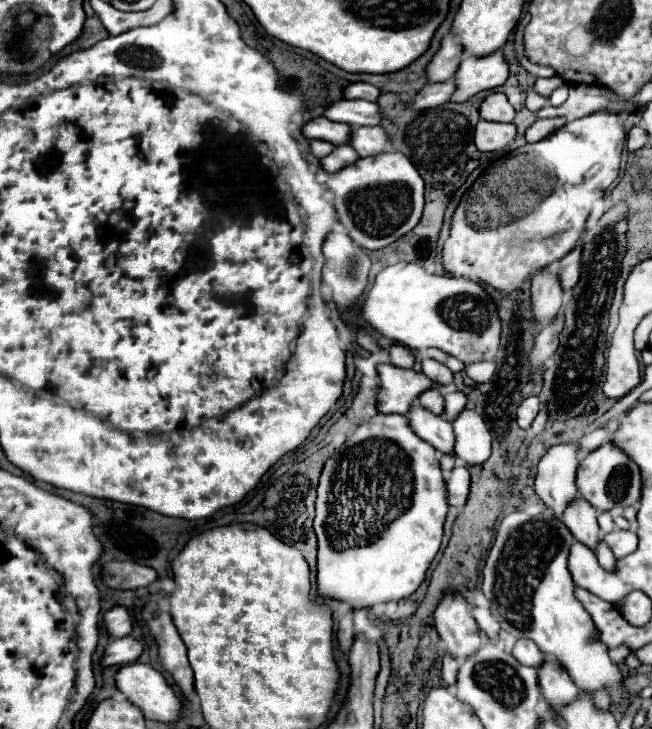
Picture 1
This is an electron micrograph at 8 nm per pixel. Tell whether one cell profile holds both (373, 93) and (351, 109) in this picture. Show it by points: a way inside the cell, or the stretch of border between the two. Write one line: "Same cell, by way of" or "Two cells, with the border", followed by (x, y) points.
Two cells, with the border (344, 99), (363, 99), (369, 102), (378, 103)

